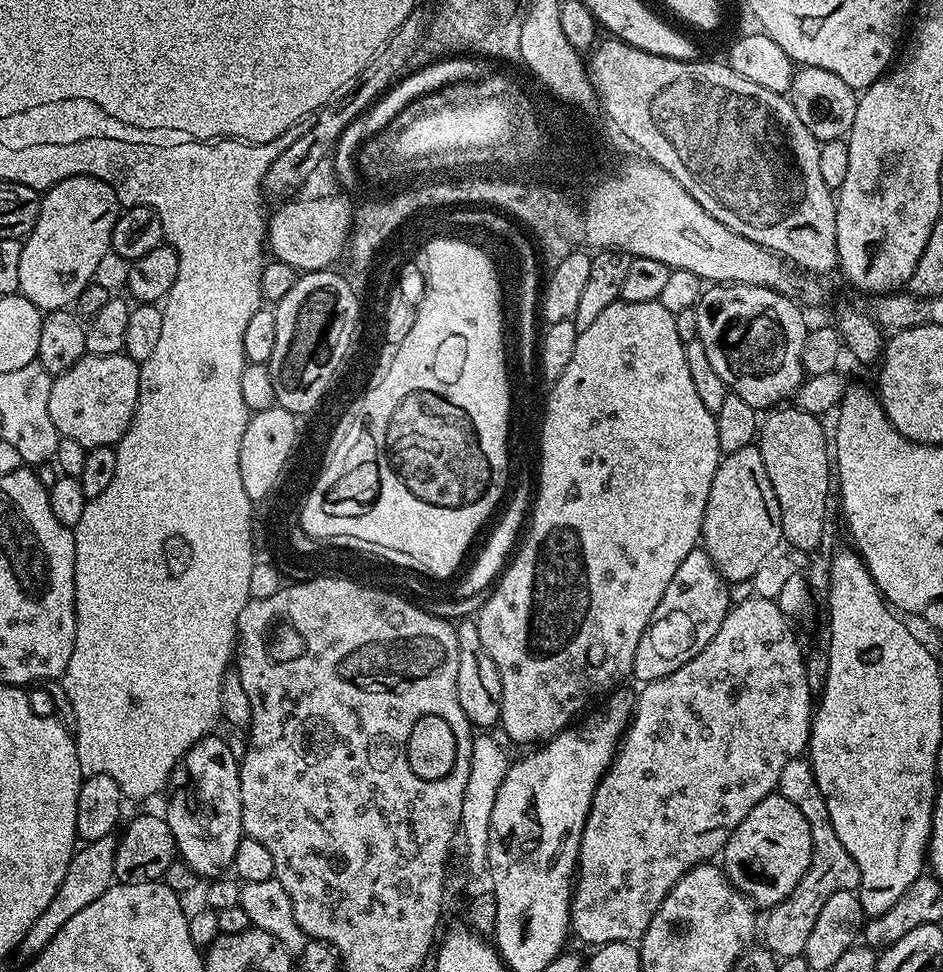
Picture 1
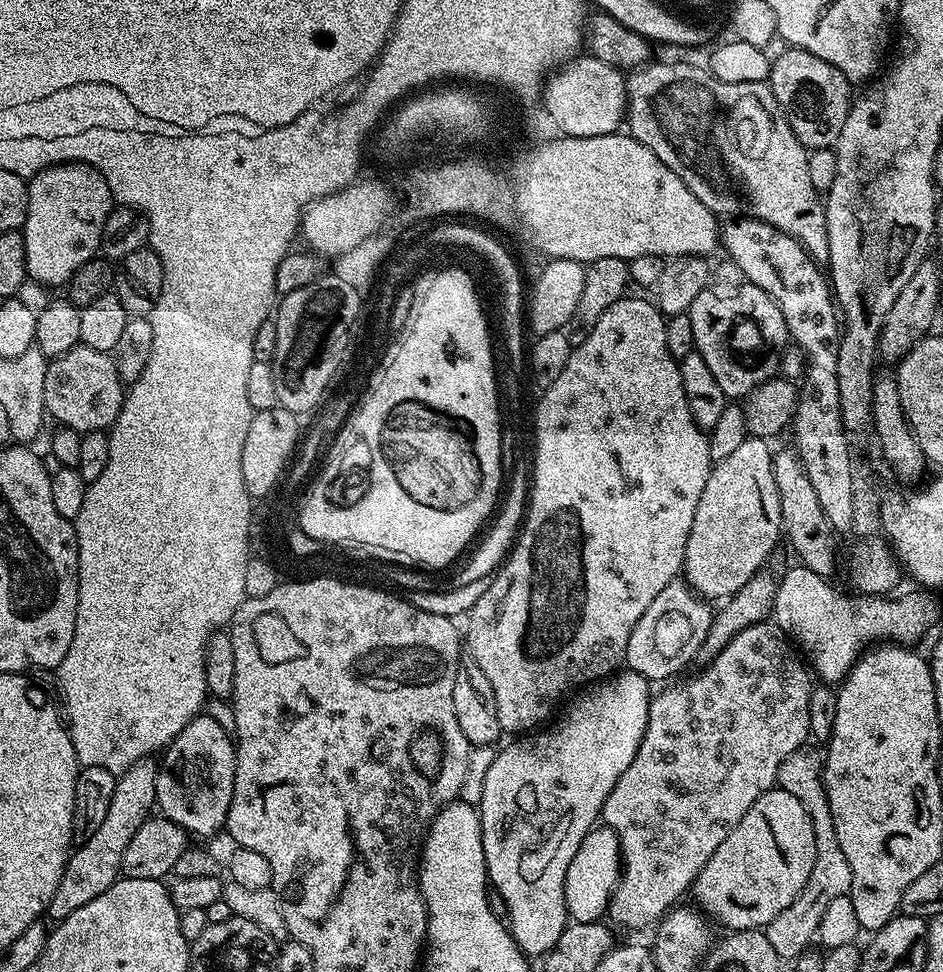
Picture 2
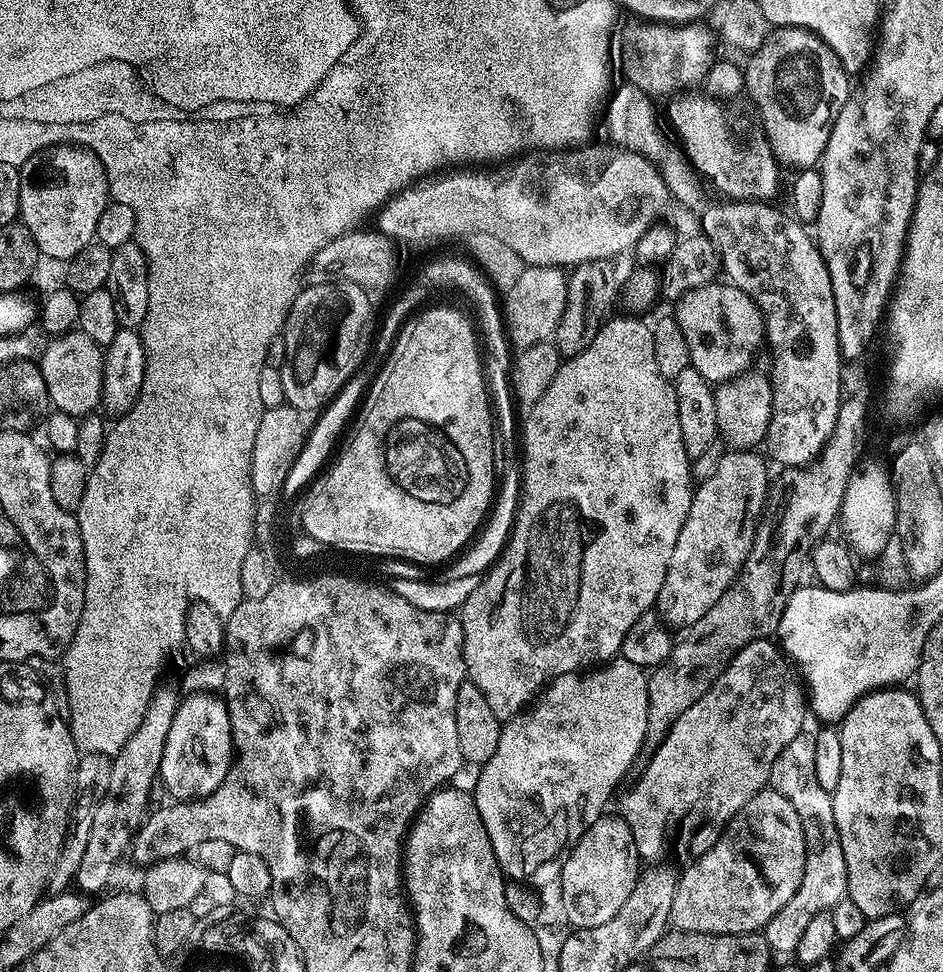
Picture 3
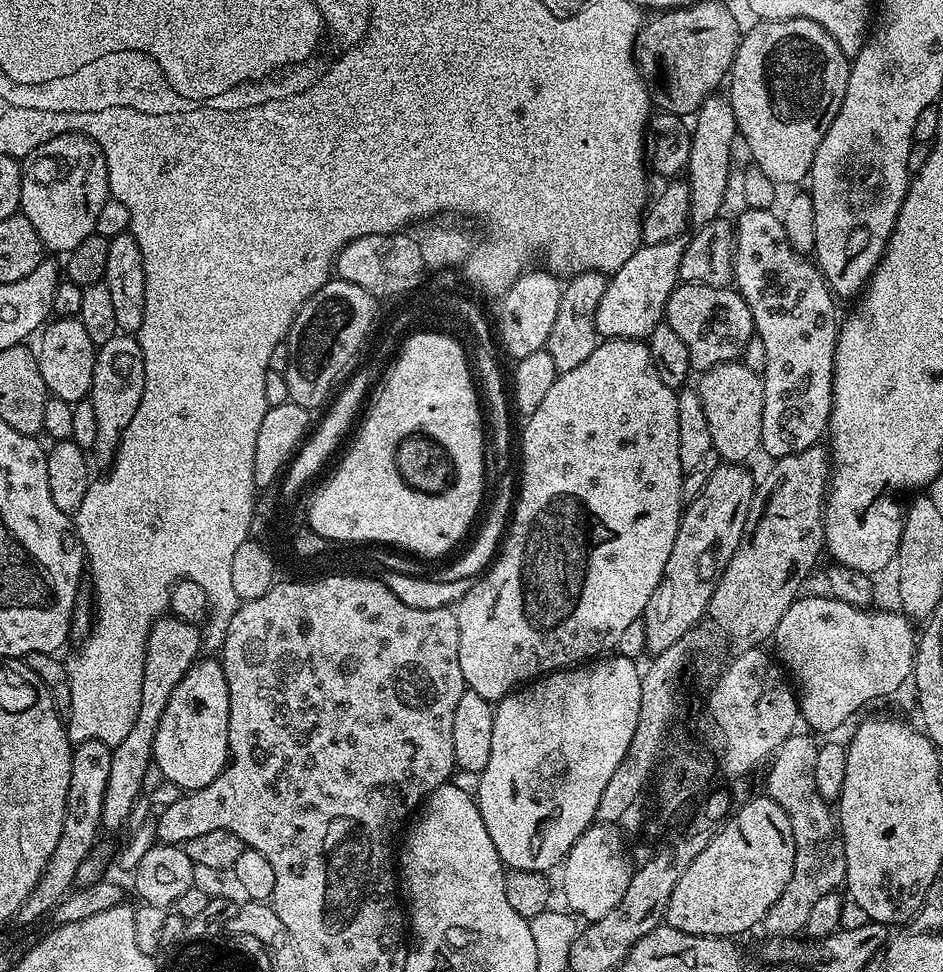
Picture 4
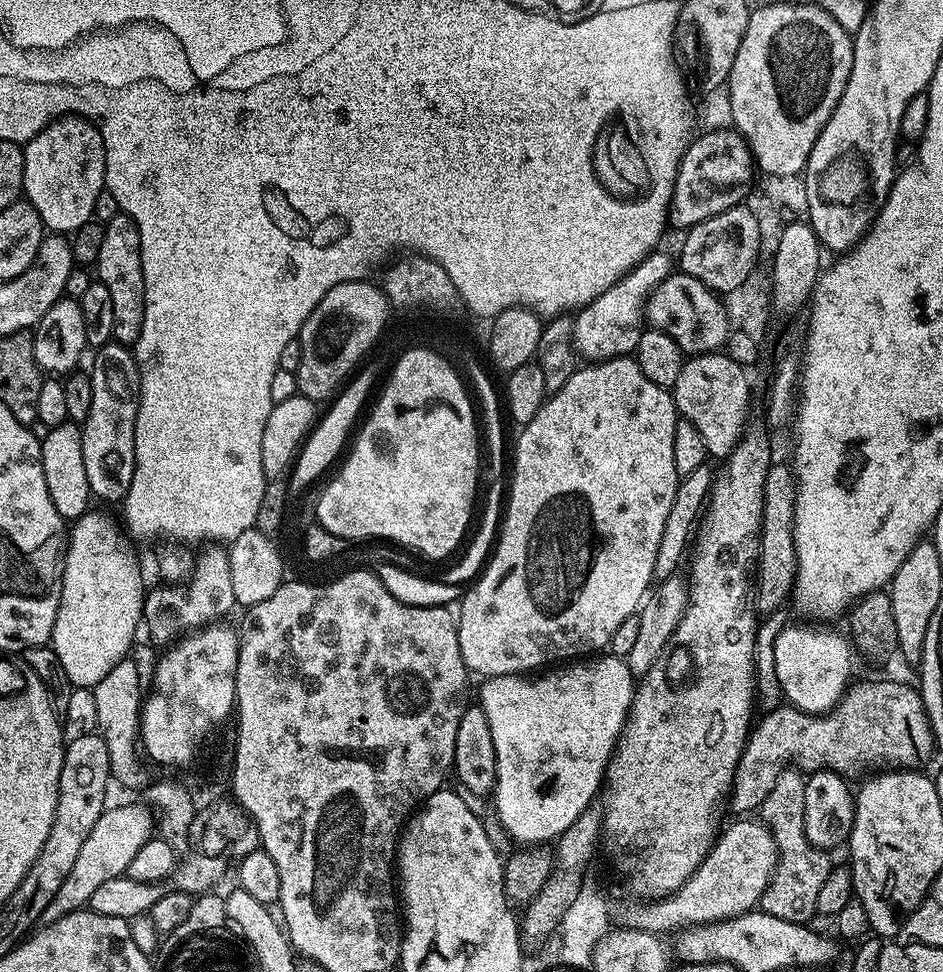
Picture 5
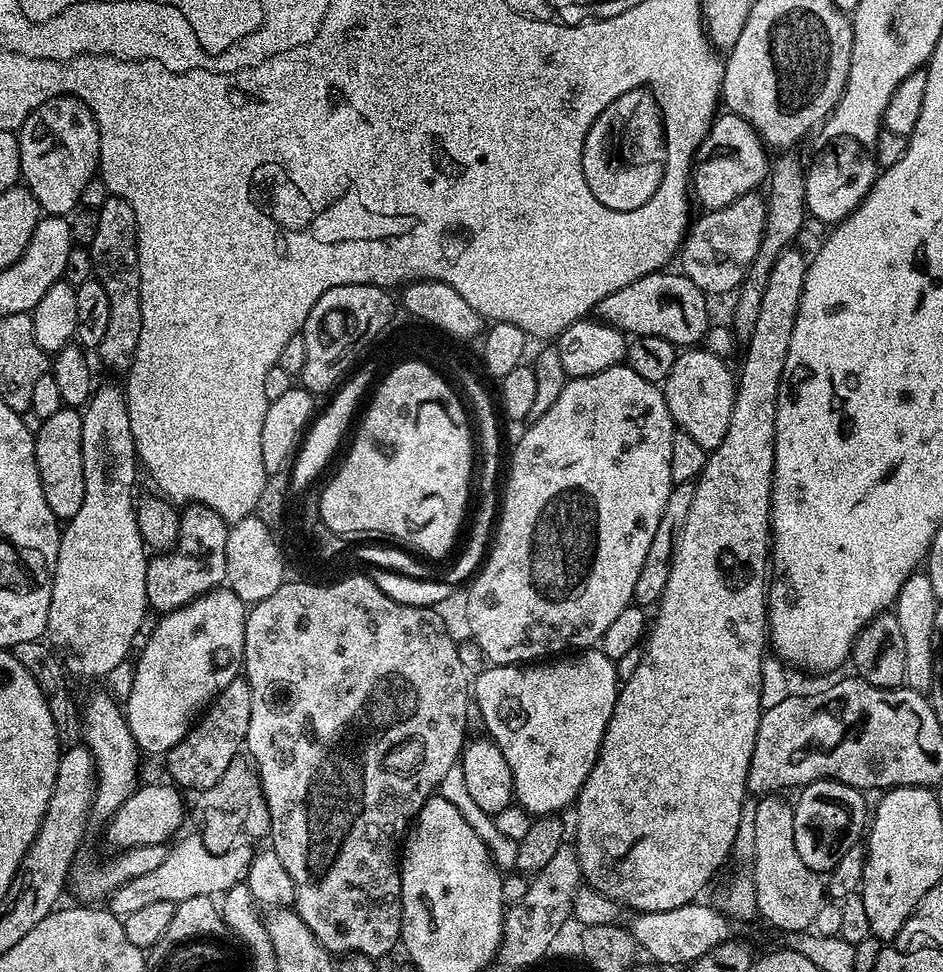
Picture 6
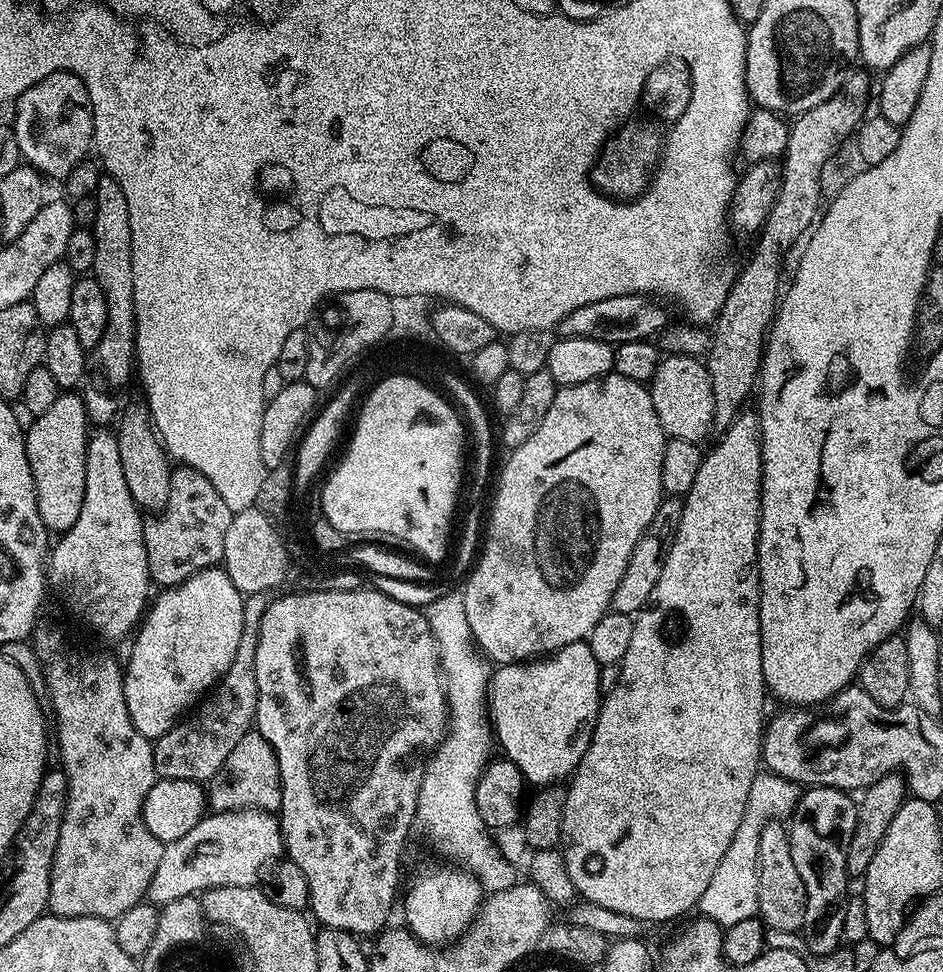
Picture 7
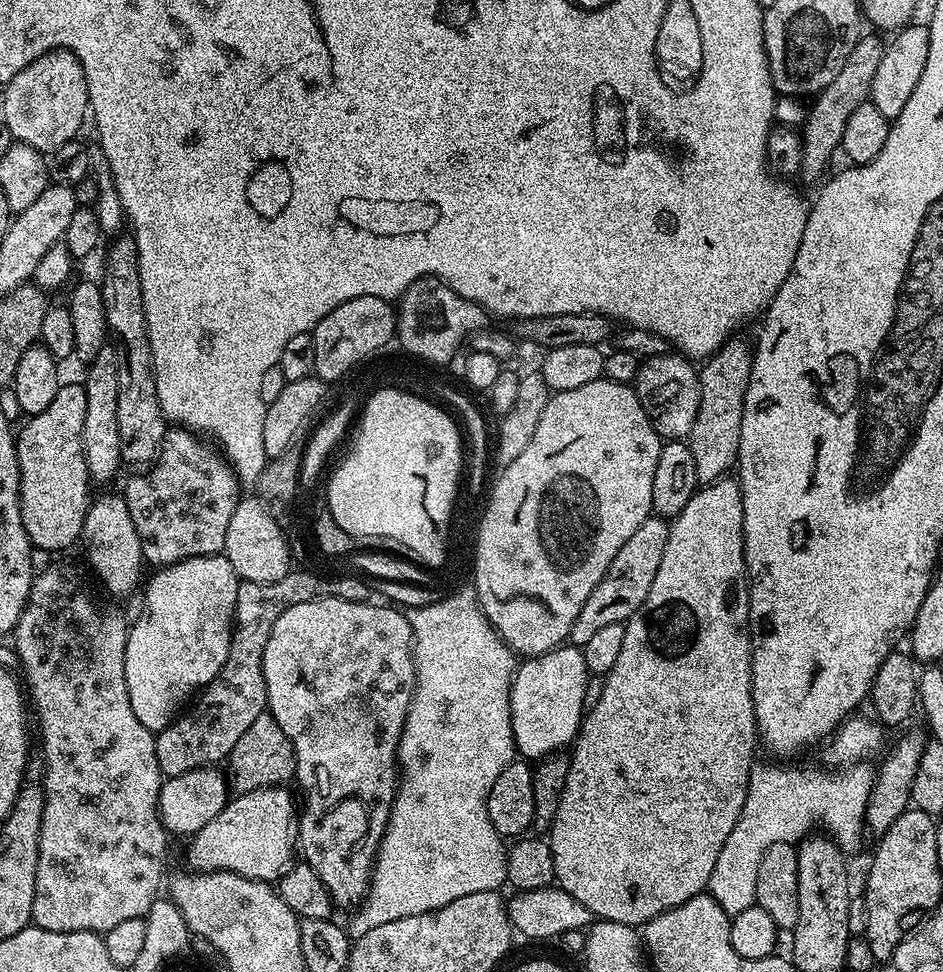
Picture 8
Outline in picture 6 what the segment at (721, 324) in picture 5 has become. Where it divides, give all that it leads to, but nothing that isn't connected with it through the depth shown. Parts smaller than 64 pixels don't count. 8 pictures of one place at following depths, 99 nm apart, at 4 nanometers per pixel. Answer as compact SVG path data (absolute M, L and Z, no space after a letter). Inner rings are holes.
M672 271L651 272L614 294L606 294L595 306L595 319L633 337L666 338L677 346L699 345L710 327L706 295L688 276Z

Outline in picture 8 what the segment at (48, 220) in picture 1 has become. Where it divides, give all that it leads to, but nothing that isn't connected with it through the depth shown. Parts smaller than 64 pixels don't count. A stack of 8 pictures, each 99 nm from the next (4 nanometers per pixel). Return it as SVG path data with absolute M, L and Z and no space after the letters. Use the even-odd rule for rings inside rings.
M55 48L42 54L34 62L26 66L26 70L18 70L14 78L3 85L4 116L2 123L8 127L13 141L34 146L34 150L45 154L57 152L66 142L77 139L81 135L80 127L84 124L84 115L89 115L88 83L84 67L78 62L73 52L64 48Z

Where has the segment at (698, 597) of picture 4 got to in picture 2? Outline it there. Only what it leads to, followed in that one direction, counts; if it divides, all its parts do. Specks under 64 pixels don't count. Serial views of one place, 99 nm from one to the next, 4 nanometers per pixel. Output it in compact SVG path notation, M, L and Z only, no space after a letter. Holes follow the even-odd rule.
M749 435L748 440L742 442L742 446L737 446L727 458L715 461L710 478L706 478L706 486L702 489L702 498L698 498L694 526L690 526L690 534L686 538L682 576L693 592L709 601L720 602L742 590L742 586L746 586L746 582L750 582L750 578L754 578L767 565L764 563L768 555L782 538L780 491L774 482L774 452L768 449L768 444L769 441L763 436Z

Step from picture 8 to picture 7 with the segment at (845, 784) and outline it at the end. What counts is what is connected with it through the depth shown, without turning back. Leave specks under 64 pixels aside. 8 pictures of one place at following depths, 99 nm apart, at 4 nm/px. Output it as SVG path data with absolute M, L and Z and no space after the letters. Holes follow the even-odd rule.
M767 770L756 773L754 786L750 786L750 798L746 798L746 810L742 822L738 822L738 831L722 854L714 875L706 885L698 905L698 912L705 920L713 920L721 929L735 926L737 922L746 922L746 918L756 916L760 907L756 901L756 863L758 862L758 838L767 824L779 821L780 816L791 817L800 801L801 785L790 782L778 774Z

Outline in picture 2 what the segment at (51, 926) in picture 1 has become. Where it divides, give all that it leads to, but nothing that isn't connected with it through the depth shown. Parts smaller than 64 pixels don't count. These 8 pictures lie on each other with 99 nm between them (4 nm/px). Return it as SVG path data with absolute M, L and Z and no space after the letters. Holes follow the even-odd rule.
M149 758L139 760L134 766L116 776L114 798L110 798L110 810L106 810L102 826L98 826L98 830L94 830L94 834L90 834L88 839L69 855L62 874L62 882L58 882L54 898L50 898L47 915L53 916L53 921L65 920L67 916L74 914L74 910L86 906L86 902L94 902L98 894L110 890L112 883L121 879L122 854L126 854L130 838L138 834L138 826L142 826L142 822L149 820L153 811L151 808L156 804L157 771L157 761Z

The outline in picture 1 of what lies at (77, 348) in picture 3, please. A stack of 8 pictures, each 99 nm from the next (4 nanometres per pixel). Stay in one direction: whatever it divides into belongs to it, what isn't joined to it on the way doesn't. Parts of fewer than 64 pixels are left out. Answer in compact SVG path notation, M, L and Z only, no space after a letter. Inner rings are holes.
M85 354L70 370L53 379L50 386L49 416L60 438L89 448L111 448L126 434L138 406L140 364L126 354Z

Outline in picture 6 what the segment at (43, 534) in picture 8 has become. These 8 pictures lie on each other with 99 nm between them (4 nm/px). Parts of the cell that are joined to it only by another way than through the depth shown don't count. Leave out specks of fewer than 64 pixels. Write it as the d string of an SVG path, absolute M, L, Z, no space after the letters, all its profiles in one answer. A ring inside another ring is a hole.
M67 406L60 408L58 414L39 421L35 429L36 465L42 478L42 494L46 494L46 506L56 519L66 522L78 514L82 498L86 498L86 482L82 466L82 415L77 409ZM40 427L40 429L38 428Z

